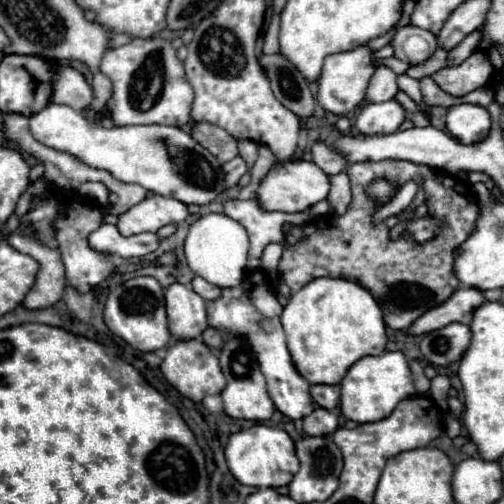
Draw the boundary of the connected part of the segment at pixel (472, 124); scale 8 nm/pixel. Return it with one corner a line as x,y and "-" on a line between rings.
460,103
448,109
446,127
448,133
462,139
462,143
478,143
490,133
490,113
486,107

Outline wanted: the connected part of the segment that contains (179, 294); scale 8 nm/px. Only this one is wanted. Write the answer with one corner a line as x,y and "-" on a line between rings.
172,283
166,289
168,327
176,341
198,339
206,329
206,301
182,283

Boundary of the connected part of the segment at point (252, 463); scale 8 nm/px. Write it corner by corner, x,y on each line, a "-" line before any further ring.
254,425
246,431
238,431
230,435
226,445
226,461
230,473
242,483
252,487
282,487
288,485
290,479
298,471
298,457
294,451
294,441
282,429
268,425

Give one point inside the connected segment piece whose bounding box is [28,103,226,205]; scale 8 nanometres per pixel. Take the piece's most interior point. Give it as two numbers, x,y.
166,160

